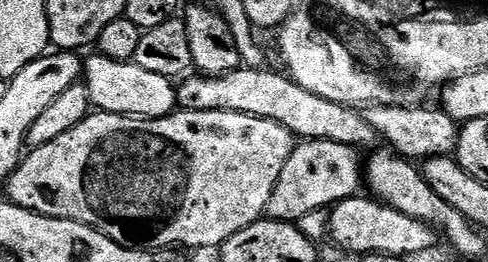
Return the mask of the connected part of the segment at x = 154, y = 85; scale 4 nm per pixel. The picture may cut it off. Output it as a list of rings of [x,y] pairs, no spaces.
[[[101,55],[86,57],[84,61],[84,84],[90,104],[103,113],[124,113],[128,117],[167,117],[178,105],[176,85],[171,78],[144,71],[133,61],[117,61]]]

